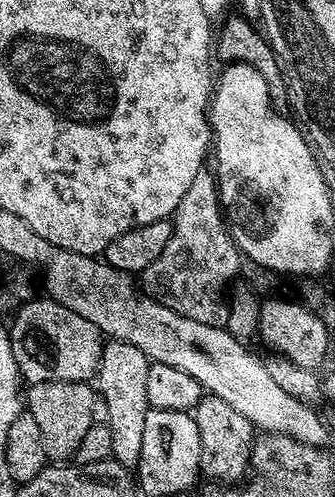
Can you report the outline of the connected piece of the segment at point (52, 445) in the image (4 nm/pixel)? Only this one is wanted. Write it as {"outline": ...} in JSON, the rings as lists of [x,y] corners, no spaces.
{"outline":[[[34,382],[27,389],[26,412],[34,416],[34,421],[38,423],[45,459],[56,464],[67,463],[82,444],[86,432],[89,432],[93,423],[97,421],[97,391],[86,382]]]}

